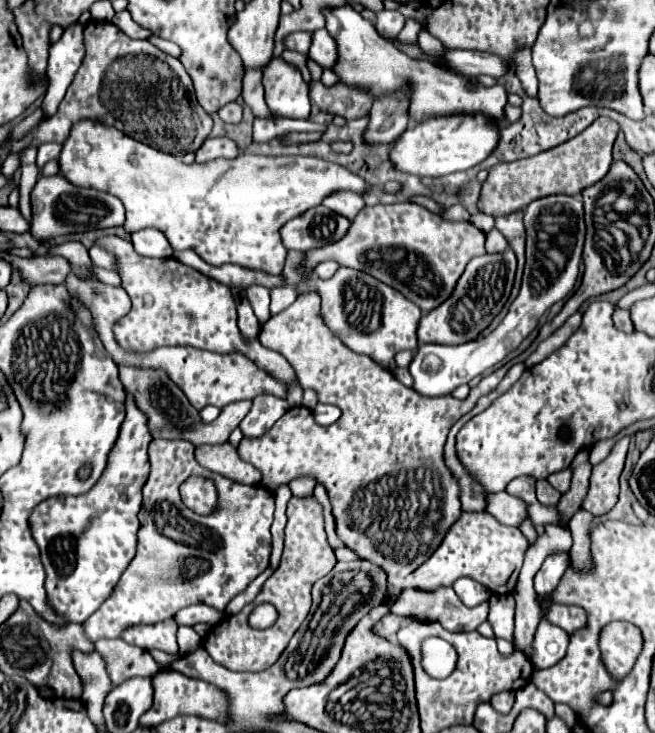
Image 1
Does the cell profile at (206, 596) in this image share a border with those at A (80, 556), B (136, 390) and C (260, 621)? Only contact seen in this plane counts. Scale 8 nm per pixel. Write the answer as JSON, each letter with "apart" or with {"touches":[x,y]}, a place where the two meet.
{"A":{"touches":[136,533]},"B":{"touches":[174,439]},"C":"apart"}

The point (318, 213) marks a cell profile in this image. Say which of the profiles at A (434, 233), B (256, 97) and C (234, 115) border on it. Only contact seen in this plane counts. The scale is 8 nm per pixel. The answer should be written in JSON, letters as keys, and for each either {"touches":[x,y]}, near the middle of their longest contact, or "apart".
{"A":{"touches":[331,242]},"B":"apart","C":"apart"}

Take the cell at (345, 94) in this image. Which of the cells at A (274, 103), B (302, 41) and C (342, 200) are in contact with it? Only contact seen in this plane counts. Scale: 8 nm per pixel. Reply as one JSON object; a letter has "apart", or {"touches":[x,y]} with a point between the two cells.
{"A":{"touches":[308,95]},"B":"apart","C":"apart"}

